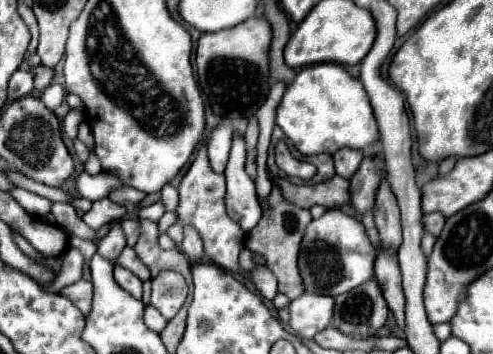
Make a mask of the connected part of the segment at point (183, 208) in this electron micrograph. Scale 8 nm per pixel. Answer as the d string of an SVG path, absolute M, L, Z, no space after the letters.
M202 145L196 151L196 157L194 157L190 169L186 171L186 175L182 177L178 191L180 191L180 205L176 209L178 223L180 225L194 225L198 229L198 233L204 241L206 257L210 261L214 261L216 265L220 265L226 271L242 273L238 267L238 253L244 247L244 243L242 243L244 233L238 227L238 223L226 215L226 209L224 209L226 181L224 181L224 175L218 175L212 171L212 167L208 163L208 155L206 155L206 145Z

